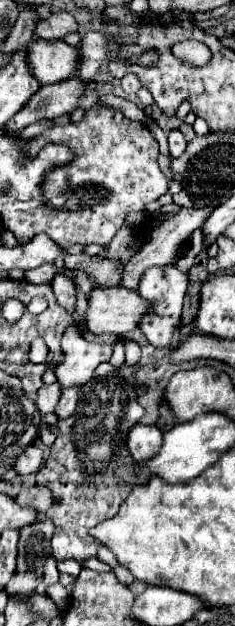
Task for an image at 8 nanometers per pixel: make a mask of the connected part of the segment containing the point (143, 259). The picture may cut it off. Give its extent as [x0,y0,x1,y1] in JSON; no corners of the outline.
[121,209,211,289]

